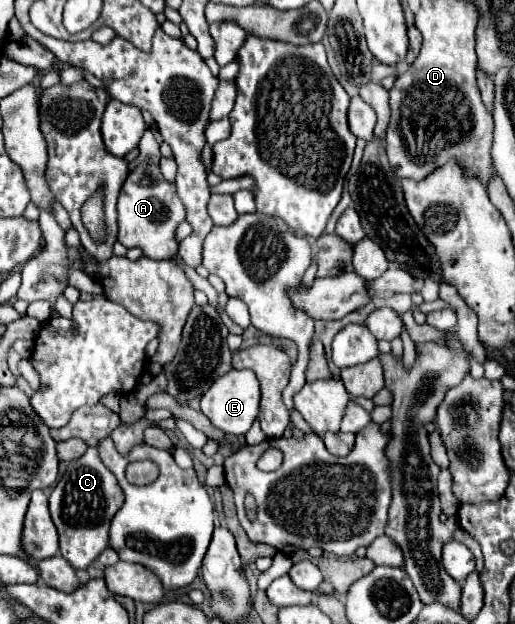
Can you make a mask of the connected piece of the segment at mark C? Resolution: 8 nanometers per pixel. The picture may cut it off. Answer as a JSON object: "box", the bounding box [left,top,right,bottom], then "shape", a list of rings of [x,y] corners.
{"box":[49,446,123,570],"shape":[[[97,446],[87,448],[81,458],[67,466],[67,472],[49,496],[49,508],[59,530],[59,552],[75,570],[87,570],[87,566],[107,548],[109,526],[117,510],[123,506],[123,500],[123,490],[113,472],[103,468],[103,462],[97,456]]]}

